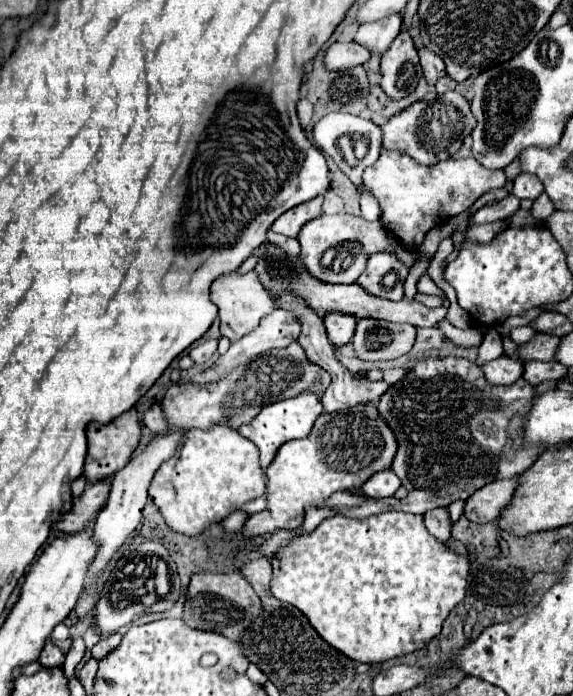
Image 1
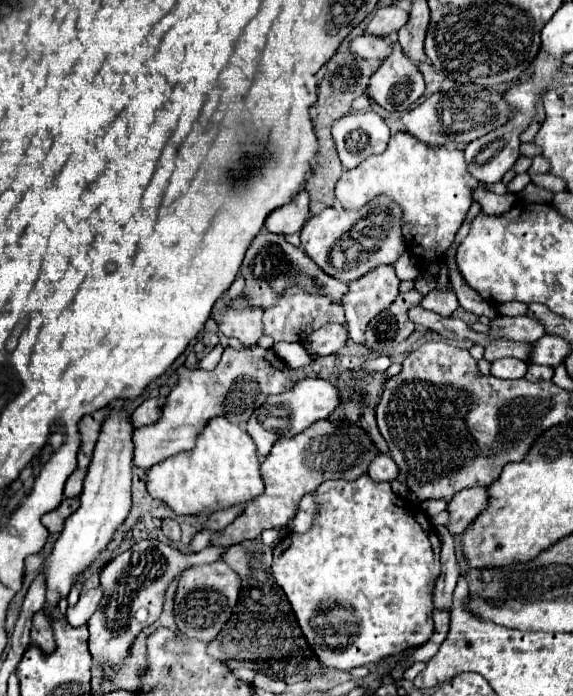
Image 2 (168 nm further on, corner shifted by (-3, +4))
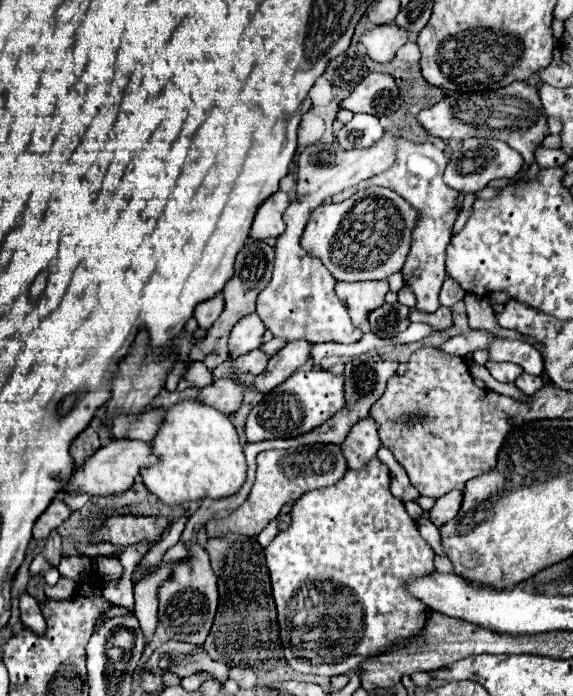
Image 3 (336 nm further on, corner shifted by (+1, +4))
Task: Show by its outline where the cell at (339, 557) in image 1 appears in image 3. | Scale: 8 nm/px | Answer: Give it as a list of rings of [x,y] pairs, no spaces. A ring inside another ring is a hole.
[[[378,459],[368,469],[350,469],[332,487],[304,493],[292,507],[292,525],[266,547],[266,565],[278,609],[284,659],[294,671],[326,677],[350,673],[362,661],[410,641],[424,627],[426,605],[408,591],[408,581],[434,571],[434,551],[422,539],[404,503],[392,497],[390,471]]]

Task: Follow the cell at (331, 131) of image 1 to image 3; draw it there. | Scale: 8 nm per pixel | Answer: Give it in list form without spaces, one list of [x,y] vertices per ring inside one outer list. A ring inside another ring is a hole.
[[[356,113],[352,121],[348,121],[338,131],[338,145],[342,149],[358,149],[358,147],[372,147],[382,137],[382,127],[376,115]]]

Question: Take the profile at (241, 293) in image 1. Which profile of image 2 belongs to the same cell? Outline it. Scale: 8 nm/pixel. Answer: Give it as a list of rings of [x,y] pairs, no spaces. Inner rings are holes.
[[[242,295],[238,297],[238,299],[234,299],[234,303],[232,303],[232,307],[228,309],[228,311],[224,311],[224,313],[216,313],[214,315],[214,319],[218,321],[218,327],[220,327],[220,331],[226,335],[226,337],[234,337],[234,339],[238,339],[246,349],[250,347],[256,347],[258,345],[258,339],[262,337],[262,333],[264,333],[264,325],[262,325],[262,309],[244,309],[244,307],[240,307],[240,299],[242,299]]]

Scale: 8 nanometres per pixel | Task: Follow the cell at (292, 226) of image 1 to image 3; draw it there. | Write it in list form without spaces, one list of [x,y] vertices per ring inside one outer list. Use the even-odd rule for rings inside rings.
[[[278,191],[276,195],[268,197],[256,211],[254,223],[252,223],[252,239],[268,239],[268,237],[278,237],[286,231],[286,223],[282,219],[284,211],[290,205],[290,197],[284,191]]]

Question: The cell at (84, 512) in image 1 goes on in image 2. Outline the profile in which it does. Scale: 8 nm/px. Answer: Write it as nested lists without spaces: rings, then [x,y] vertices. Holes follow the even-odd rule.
[[[64,499],[54,511],[46,513],[42,517],[42,525],[50,531],[50,533],[60,533],[60,529],[64,529],[64,521],[78,509],[78,499]]]

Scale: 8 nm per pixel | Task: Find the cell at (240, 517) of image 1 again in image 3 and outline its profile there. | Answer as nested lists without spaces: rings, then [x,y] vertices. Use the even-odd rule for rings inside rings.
[[[182,559],[180,561],[168,561],[160,569],[156,569],[156,573],[148,575],[146,579],[142,579],[140,583],[134,585],[134,597],[136,597],[134,613],[142,625],[146,641],[152,637],[154,627],[158,623],[158,591],[156,589],[160,589],[160,585],[166,581],[166,577],[174,571],[174,567],[178,563],[182,563]]]

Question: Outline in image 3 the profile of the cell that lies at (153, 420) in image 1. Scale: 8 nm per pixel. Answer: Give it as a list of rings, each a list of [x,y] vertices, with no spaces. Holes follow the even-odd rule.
[[[150,407],[136,421],[124,421],[124,417],[116,417],[116,425],[112,425],[112,437],[114,439],[140,439],[140,441],[152,441],[156,437],[162,421],[166,417],[164,407]]]

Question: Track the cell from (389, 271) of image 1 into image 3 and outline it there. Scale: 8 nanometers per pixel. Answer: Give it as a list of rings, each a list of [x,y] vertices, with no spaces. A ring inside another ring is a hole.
[[[360,281],[360,283],[338,283],[336,295],[344,303],[352,317],[352,323],[362,331],[370,331],[368,315],[384,305],[384,295],[388,293],[388,281]]]

